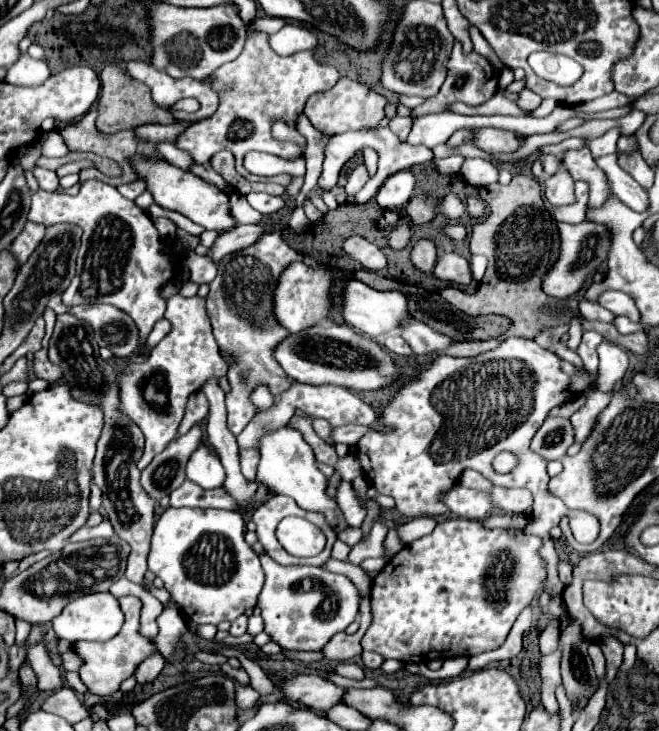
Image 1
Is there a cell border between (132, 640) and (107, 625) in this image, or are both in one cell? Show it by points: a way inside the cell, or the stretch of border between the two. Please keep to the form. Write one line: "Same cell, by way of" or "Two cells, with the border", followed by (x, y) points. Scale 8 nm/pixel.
Two cells, with the border (74, 644), (78, 641), (104, 642), (110, 640), (111, 638), (114, 638), (121, 631), (122, 625), (124, 624), (124, 614), (121, 610), (118, 599)

